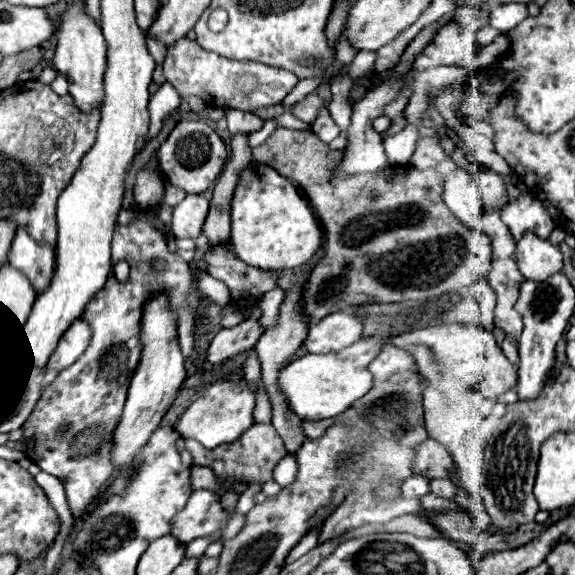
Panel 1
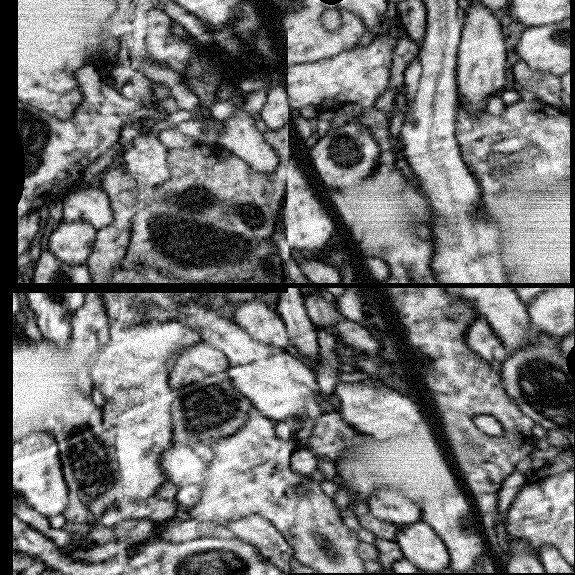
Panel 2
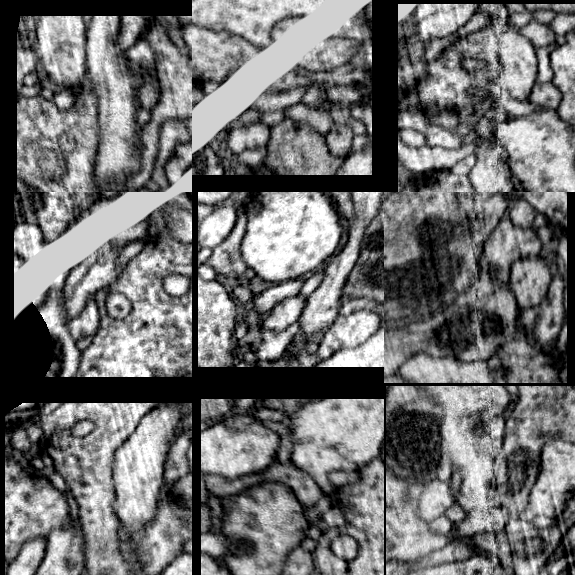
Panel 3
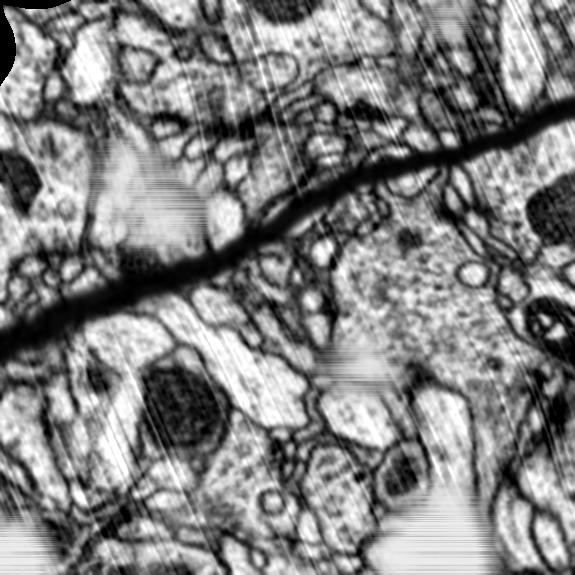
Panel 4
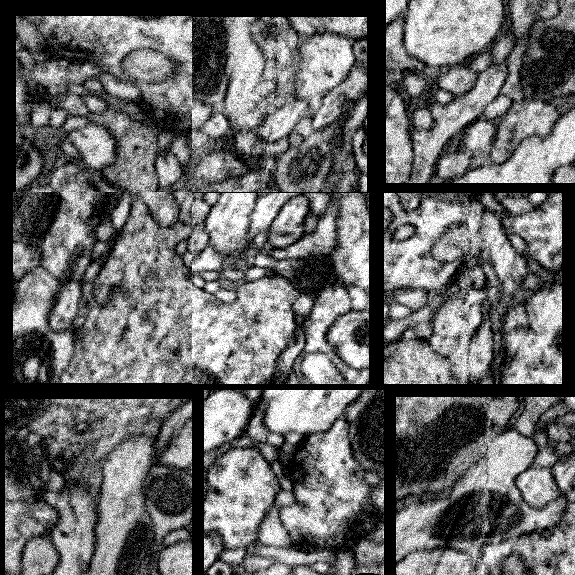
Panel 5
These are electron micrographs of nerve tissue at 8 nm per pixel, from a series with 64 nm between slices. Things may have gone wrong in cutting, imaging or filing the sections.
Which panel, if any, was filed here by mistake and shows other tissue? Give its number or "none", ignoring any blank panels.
none

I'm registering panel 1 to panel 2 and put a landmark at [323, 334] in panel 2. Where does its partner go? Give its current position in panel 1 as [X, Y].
[256, 341]

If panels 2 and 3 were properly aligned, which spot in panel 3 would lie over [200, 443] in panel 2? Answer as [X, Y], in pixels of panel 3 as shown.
[429, 473]

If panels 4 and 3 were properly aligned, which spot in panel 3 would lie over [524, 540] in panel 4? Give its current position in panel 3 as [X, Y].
[55, 554]

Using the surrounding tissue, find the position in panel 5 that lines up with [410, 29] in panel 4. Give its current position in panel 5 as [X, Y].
[341, 201]

